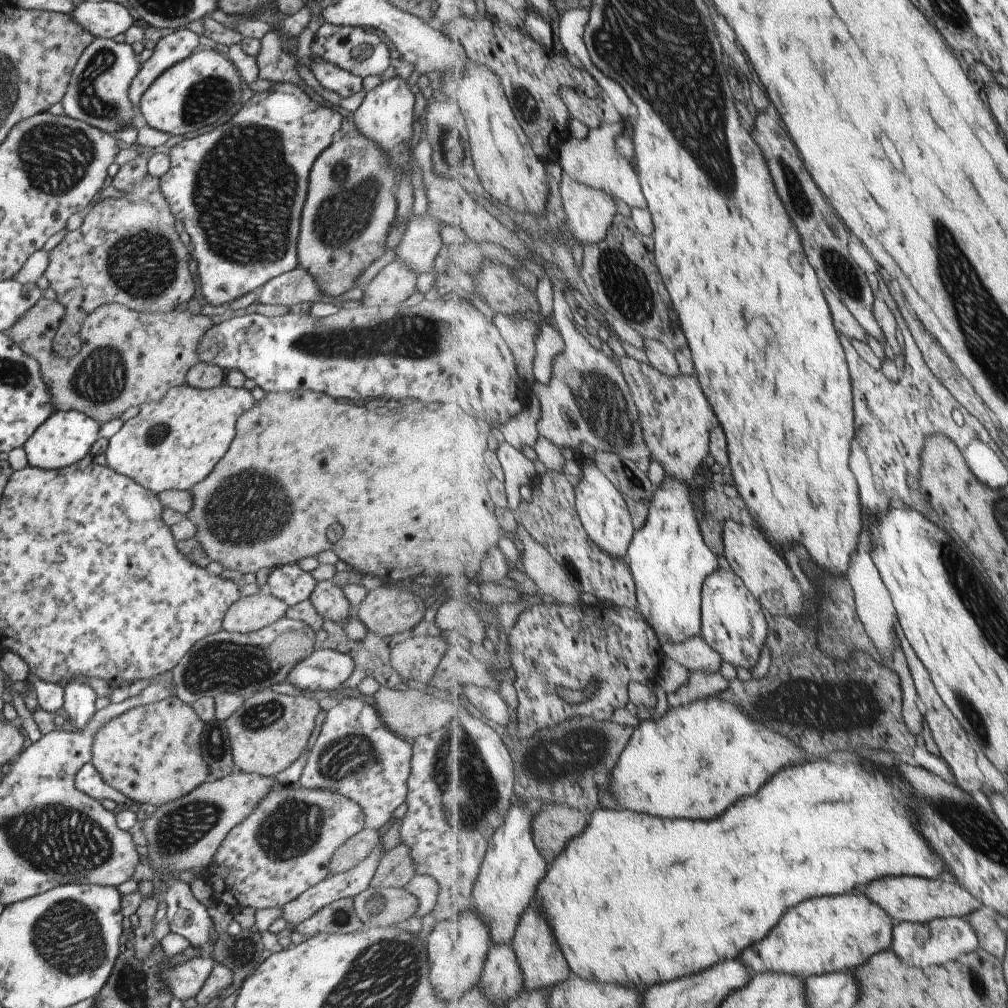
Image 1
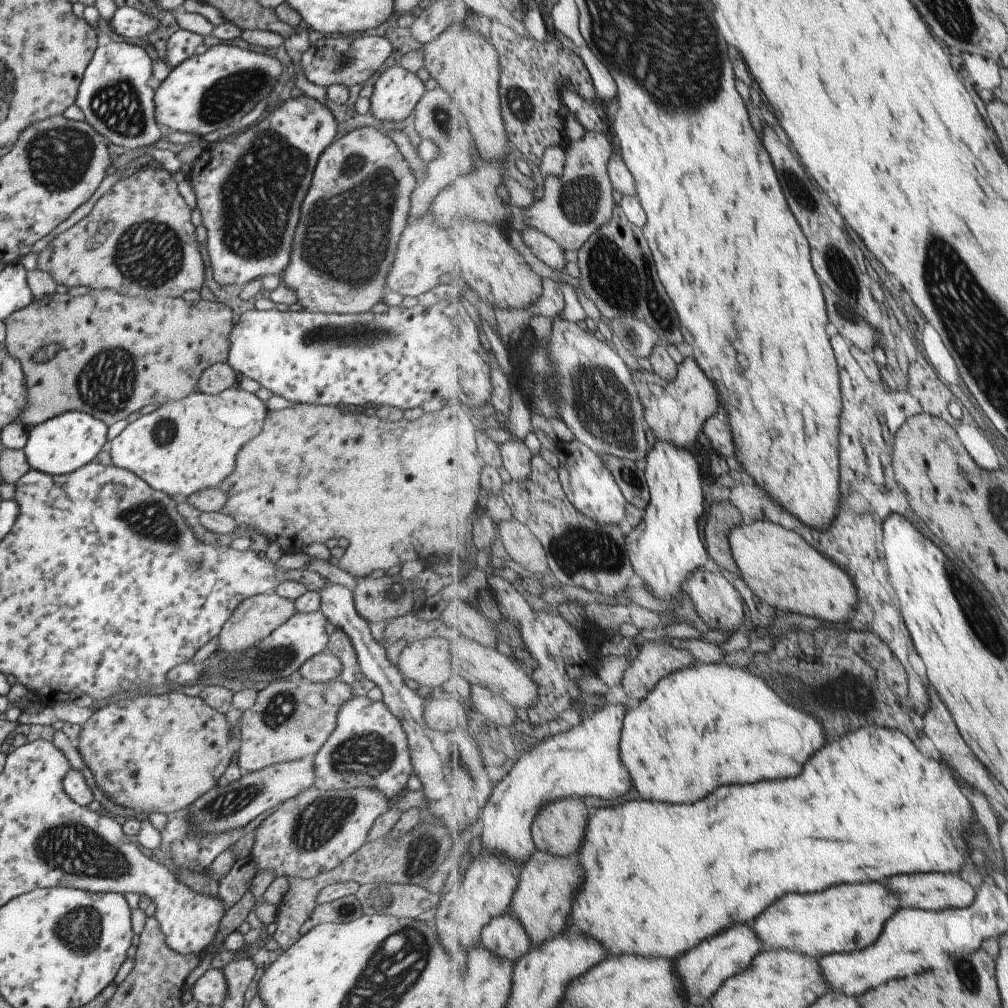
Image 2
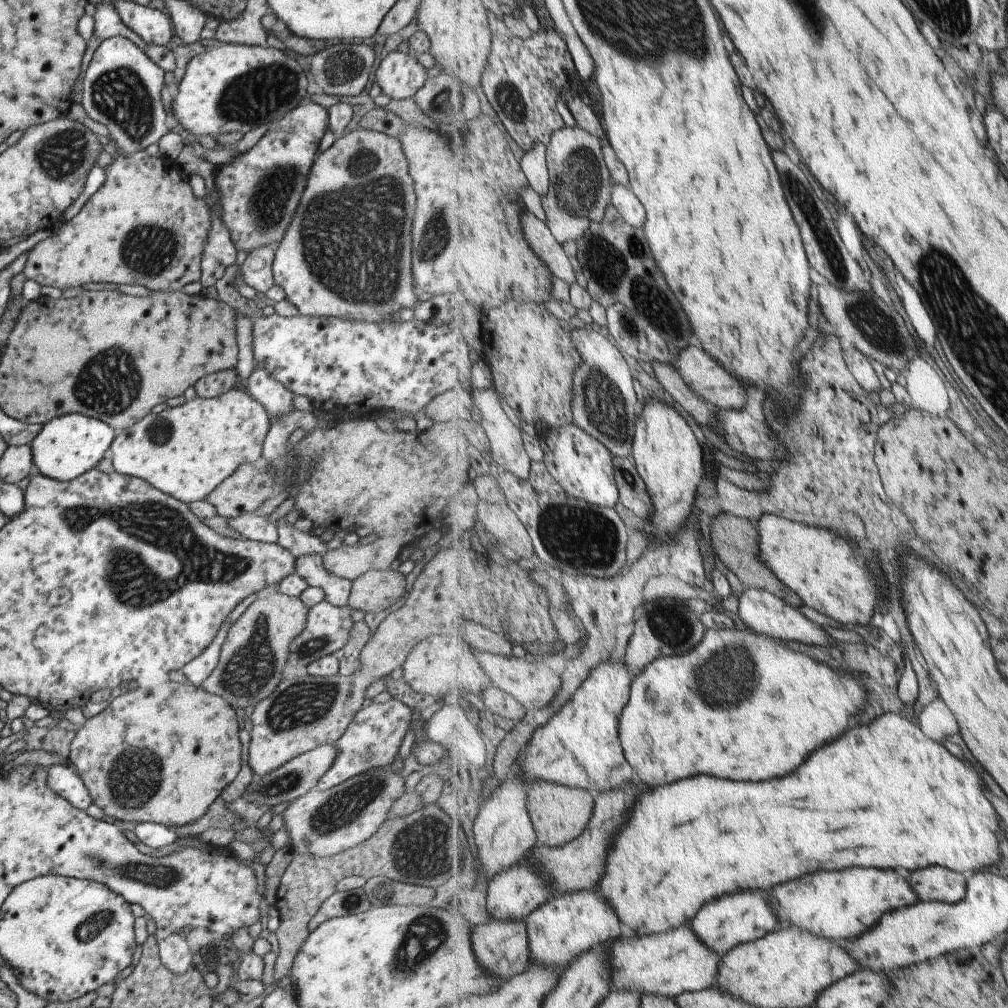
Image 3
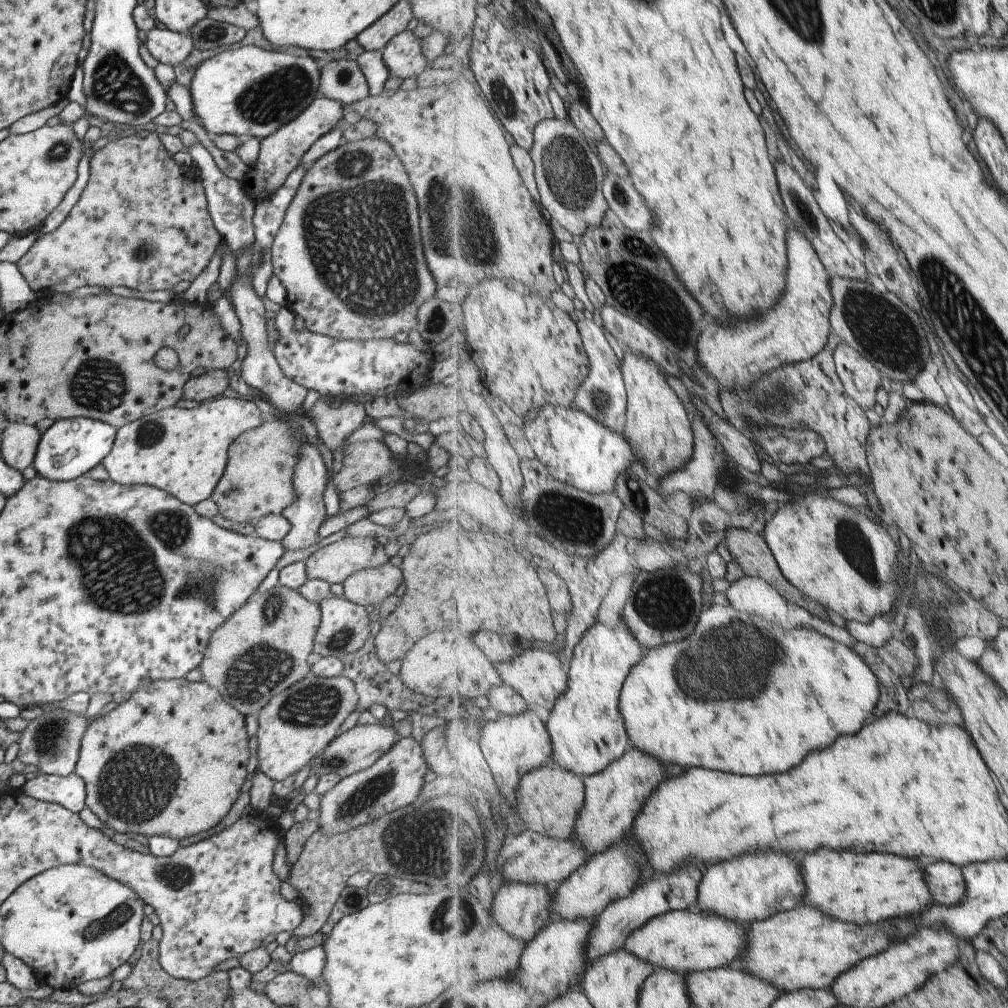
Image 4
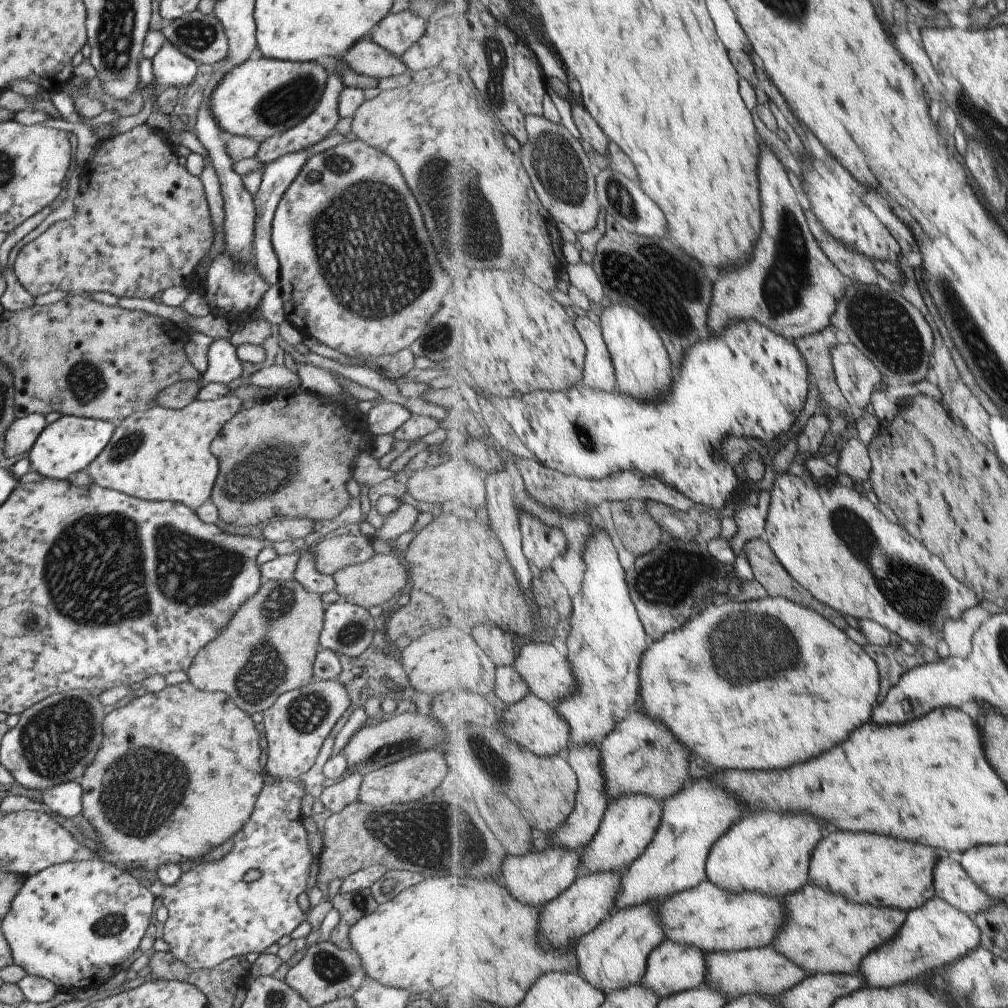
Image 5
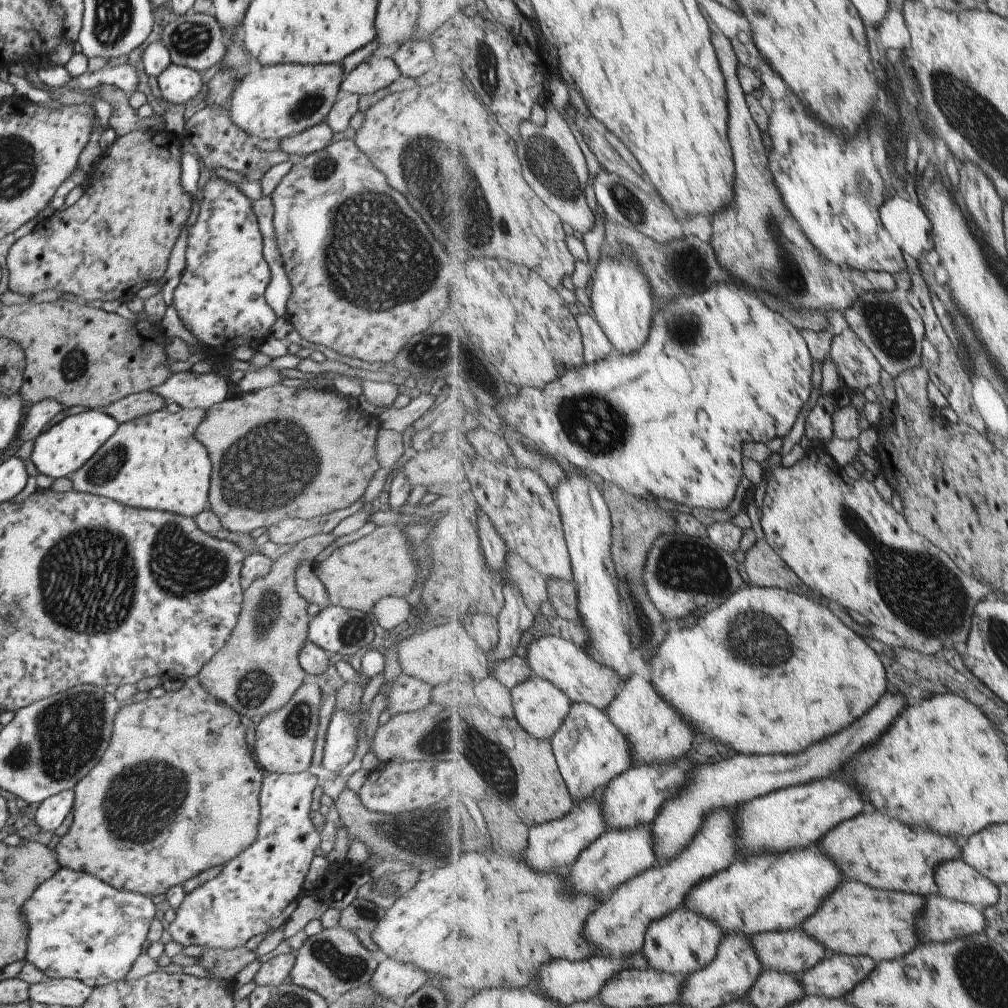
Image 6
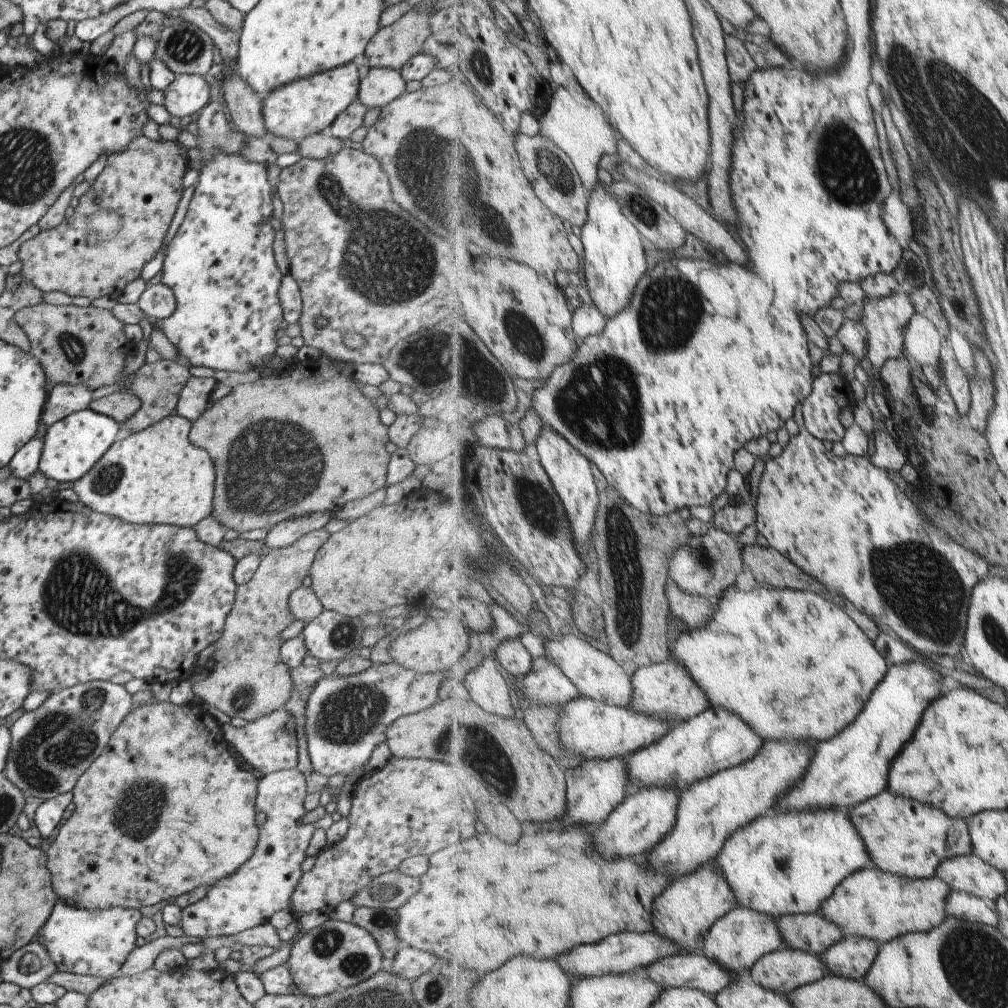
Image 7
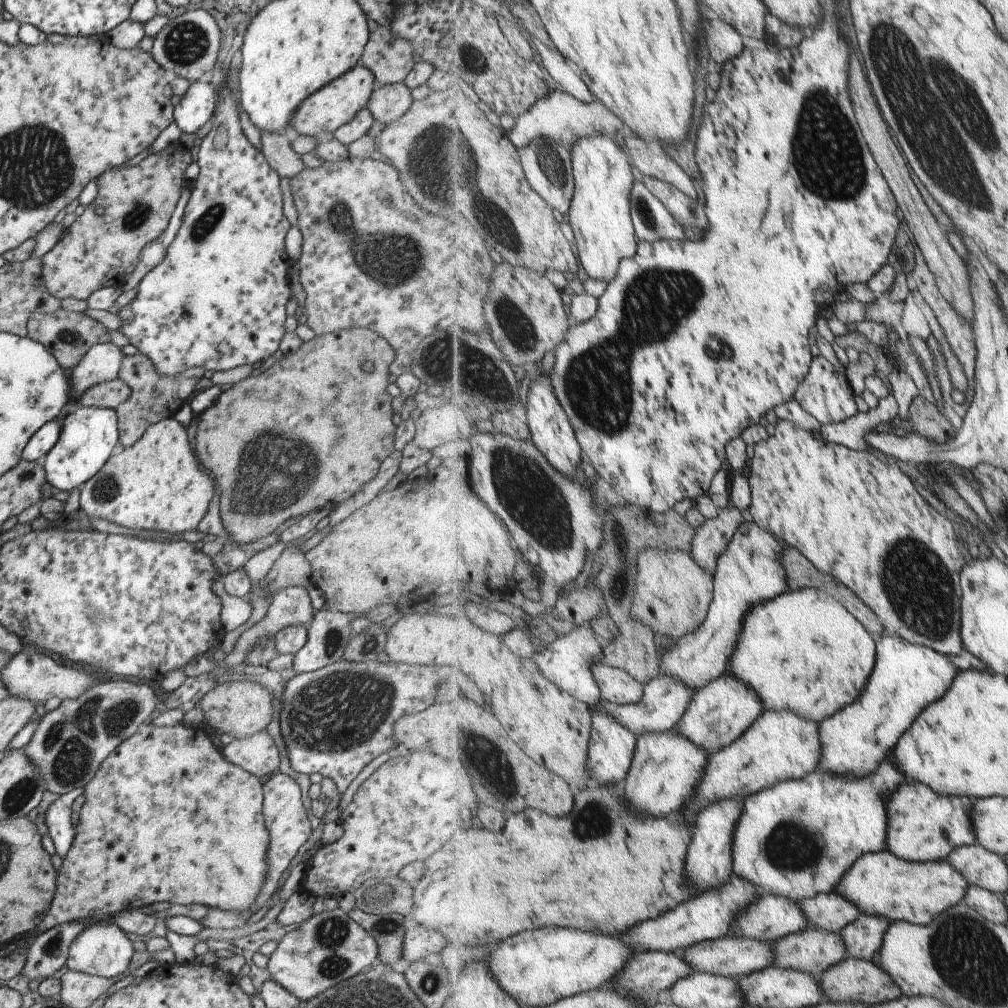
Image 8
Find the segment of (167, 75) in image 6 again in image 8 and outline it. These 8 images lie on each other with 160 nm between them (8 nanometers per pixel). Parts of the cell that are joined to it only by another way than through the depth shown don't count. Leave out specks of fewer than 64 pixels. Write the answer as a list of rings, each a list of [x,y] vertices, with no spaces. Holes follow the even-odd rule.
[[[190,81],[172,110],[173,121],[180,132],[195,132],[214,112],[216,93],[211,84]]]

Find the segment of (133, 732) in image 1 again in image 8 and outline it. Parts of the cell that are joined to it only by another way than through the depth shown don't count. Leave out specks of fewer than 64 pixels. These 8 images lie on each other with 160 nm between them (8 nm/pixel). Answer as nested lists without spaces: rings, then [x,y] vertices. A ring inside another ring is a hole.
[[[143,723],[137,730],[123,739],[107,756],[99,763],[91,780],[83,787],[84,802],[76,815],[74,837],[62,856],[59,870],[54,880],[54,893],[45,916],[31,930],[37,936],[53,928],[54,926],[74,920],[85,920],[95,916],[114,915],[115,913],[129,909],[141,909],[144,906],[157,904],[157,902],[169,902],[169,904],[197,903],[207,907],[219,907],[226,911],[240,911],[254,903],[256,894],[262,885],[266,864],[264,854],[268,843],[268,834],[264,827],[262,815],[262,790],[259,779],[246,770],[224,761],[221,750],[213,745],[209,736],[198,728],[188,727],[182,723],[172,726]]]

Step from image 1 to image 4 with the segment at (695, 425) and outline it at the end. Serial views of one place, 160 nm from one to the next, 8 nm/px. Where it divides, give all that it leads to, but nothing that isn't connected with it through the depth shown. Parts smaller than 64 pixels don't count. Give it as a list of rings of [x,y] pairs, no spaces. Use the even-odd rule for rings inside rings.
[[[789,222],[791,240],[791,260],[787,268],[787,296],[775,310],[765,314],[755,322],[735,322],[727,328],[711,322],[711,328],[703,330],[699,338],[697,352],[699,365],[715,380],[719,389],[749,390],[763,374],[781,368],[783,364],[811,360],[819,354],[832,332],[831,310],[835,304],[831,289],[831,277],[825,264],[815,252],[813,244],[807,240],[805,230],[799,230]]]

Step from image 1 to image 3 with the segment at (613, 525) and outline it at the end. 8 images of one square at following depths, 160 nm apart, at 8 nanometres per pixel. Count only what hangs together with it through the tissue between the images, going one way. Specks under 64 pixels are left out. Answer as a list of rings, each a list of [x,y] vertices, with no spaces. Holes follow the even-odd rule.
[[[574,423],[553,428],[546,438],[545,455],[543,462],[550,468],[551,475],[571,497],[575,496],[605,508],[617,506],[619,498],[616,497],[617,484],[613,473],[615,456],[599,440],[577,428]]]

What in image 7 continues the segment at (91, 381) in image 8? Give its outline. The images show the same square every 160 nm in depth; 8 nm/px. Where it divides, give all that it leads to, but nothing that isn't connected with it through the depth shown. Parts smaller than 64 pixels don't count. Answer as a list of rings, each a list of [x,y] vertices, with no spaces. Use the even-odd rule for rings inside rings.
[[[53,385],[48,388],[41,411],[41,424],[51,426],[68,414],[87,408],[92,395],[86,385]]]

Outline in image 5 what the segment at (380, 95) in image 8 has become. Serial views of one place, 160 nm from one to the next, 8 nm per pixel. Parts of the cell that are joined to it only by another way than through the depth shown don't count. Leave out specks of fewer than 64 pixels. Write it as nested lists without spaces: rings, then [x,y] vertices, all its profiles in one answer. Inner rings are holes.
[[[367,37],[359,39],[341,55],[353,72],[377,79],[403,73],[412,75],[401,60],[390,55],[377,43],[365,38]]]

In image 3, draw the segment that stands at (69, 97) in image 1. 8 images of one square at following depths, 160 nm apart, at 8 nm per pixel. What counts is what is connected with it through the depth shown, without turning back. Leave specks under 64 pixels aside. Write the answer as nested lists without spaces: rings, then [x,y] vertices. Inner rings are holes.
[[[118,35],[103,39],[93,52],[87,70],[83,72],[80,103],[90,119],[107,129],[109,141],[113,142],[119,155],[133,155],[138,151],[145,151],[147,146],[160,142],[163,136],[172,132],[167,123],[169,117],[163,110],[160,98],[161,88],[164,86],[163,76],[163,70],[153,64],[142,50]]]

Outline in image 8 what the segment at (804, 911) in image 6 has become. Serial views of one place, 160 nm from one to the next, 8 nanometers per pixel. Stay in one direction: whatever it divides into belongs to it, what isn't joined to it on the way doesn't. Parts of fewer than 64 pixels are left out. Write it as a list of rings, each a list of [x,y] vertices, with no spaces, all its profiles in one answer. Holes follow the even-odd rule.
[[[887,760],[871,778],[847,780],[813,772],[805,780],[781,782],[771,790],[763,790],[759,798],[747,798],[744,800],[742,817],[734,830],[734,874],[756,886],[760,894],[779,895],[796,903],[815,898],[821,893],[833,893],[859,859],[866,854],[886,850],[887,810],[881,796],[895,792],[901,784],[903,774],[891,764],[891,760]],[[785,802],[797,802],[797,816],[787,810]]]

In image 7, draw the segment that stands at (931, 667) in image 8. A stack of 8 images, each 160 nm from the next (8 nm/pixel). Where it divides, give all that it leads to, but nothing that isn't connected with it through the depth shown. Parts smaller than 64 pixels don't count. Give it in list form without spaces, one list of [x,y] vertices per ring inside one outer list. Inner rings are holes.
[[[911,661],[889,668],[879,690],[875,690],[875,698],[867,702],[867,710],[863,710],[857,722],[839,734],[839,738],[821,742],[819,764],[813,760],[809,772],[803,776],[803,782],[797,782],[795,788],[779,798],[781,812],[851,808],[887,788],[893,758],[913,738],[923,712],[935,698],[939,698],[943,688],[942,676],[921,662]]]

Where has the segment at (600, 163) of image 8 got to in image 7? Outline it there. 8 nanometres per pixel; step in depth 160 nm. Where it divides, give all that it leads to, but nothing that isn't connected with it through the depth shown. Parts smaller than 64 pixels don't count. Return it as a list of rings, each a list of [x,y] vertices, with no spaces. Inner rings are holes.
[[[600,169],[600,184],[589,195],[588,221],[581,228],[585,247],[583,259],[586,286],[589,288],[594,305],[606,316],[607,320],[617,317],[631,304],[642,278],[650,274],[646,250],[637,227],[623,214],[621,205],[610,191],[604,187],[613,182],[607,170]]]

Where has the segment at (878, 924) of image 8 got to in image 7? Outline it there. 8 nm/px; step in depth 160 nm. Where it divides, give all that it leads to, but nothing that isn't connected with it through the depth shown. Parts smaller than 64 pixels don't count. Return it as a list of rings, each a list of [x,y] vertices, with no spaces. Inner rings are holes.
[[[845,937],[837,944],[834,944],[829,950],[826,950],[826,952],[820,956],[820,959],[828,969],[827,976],[845,977],[846,979],[861,981],[873,966],[879,951],[880,946],[874,940],[861,937]]]

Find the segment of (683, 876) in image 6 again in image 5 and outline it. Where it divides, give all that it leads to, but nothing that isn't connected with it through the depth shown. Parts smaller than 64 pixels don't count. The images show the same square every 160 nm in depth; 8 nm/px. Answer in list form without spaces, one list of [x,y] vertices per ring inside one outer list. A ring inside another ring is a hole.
[[[655,904],[615,912],[598,929],[579,940],[576,950],[579,971],[587,982],[603,991],[606,996],[613,991],[625,990],[641,983],[646,976],[650,954],[667,939],[660,922],[655,914]]]

